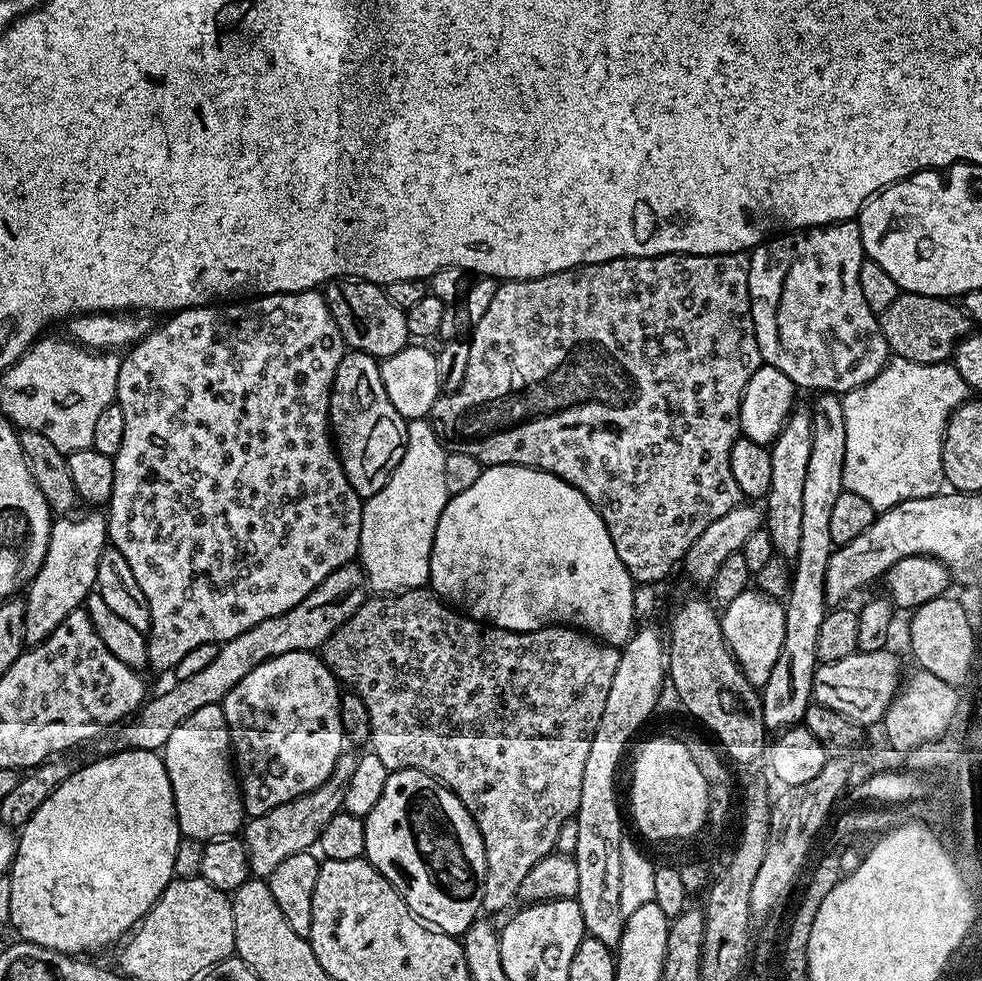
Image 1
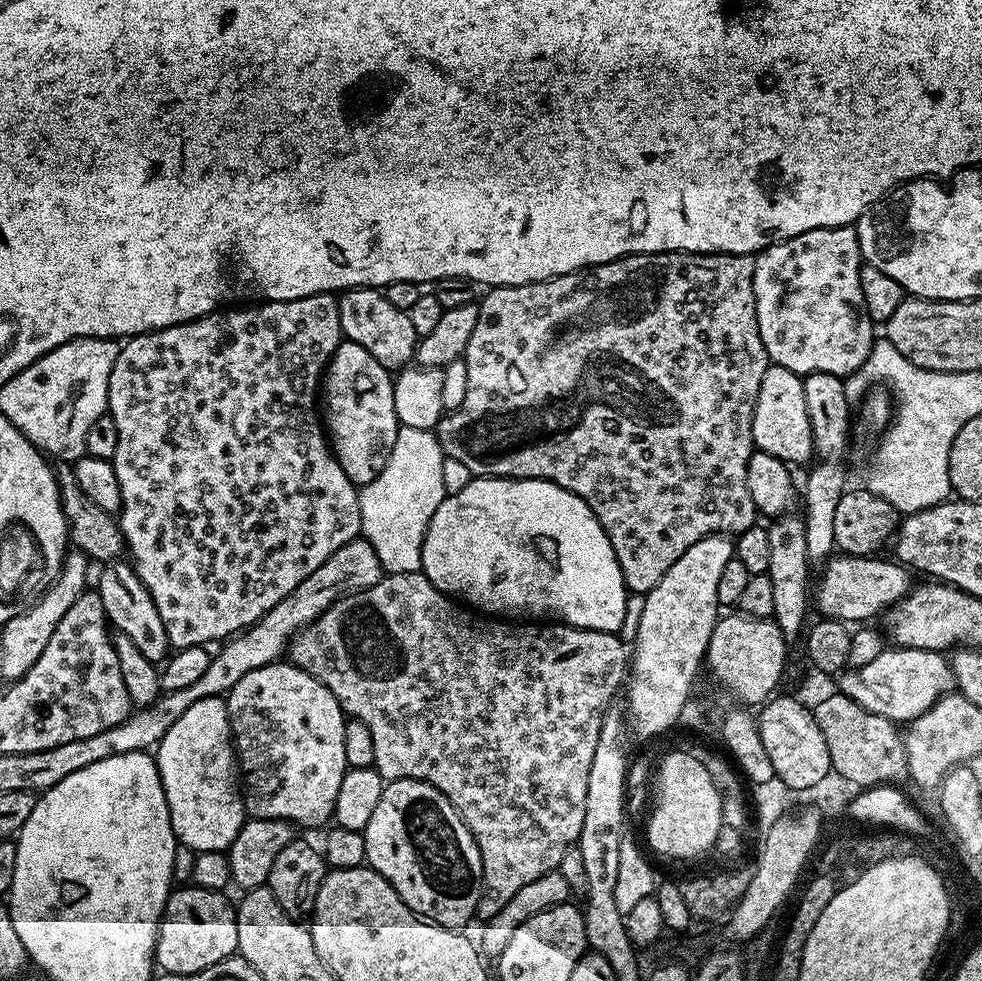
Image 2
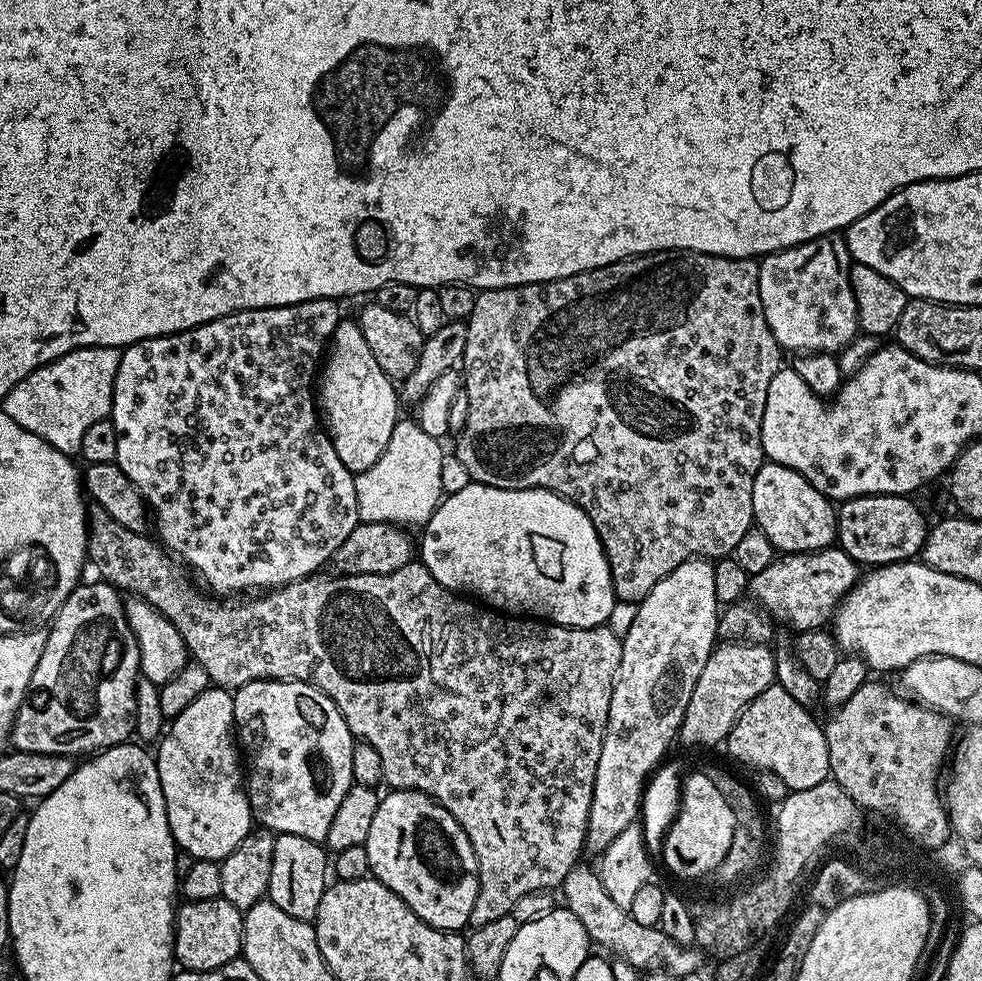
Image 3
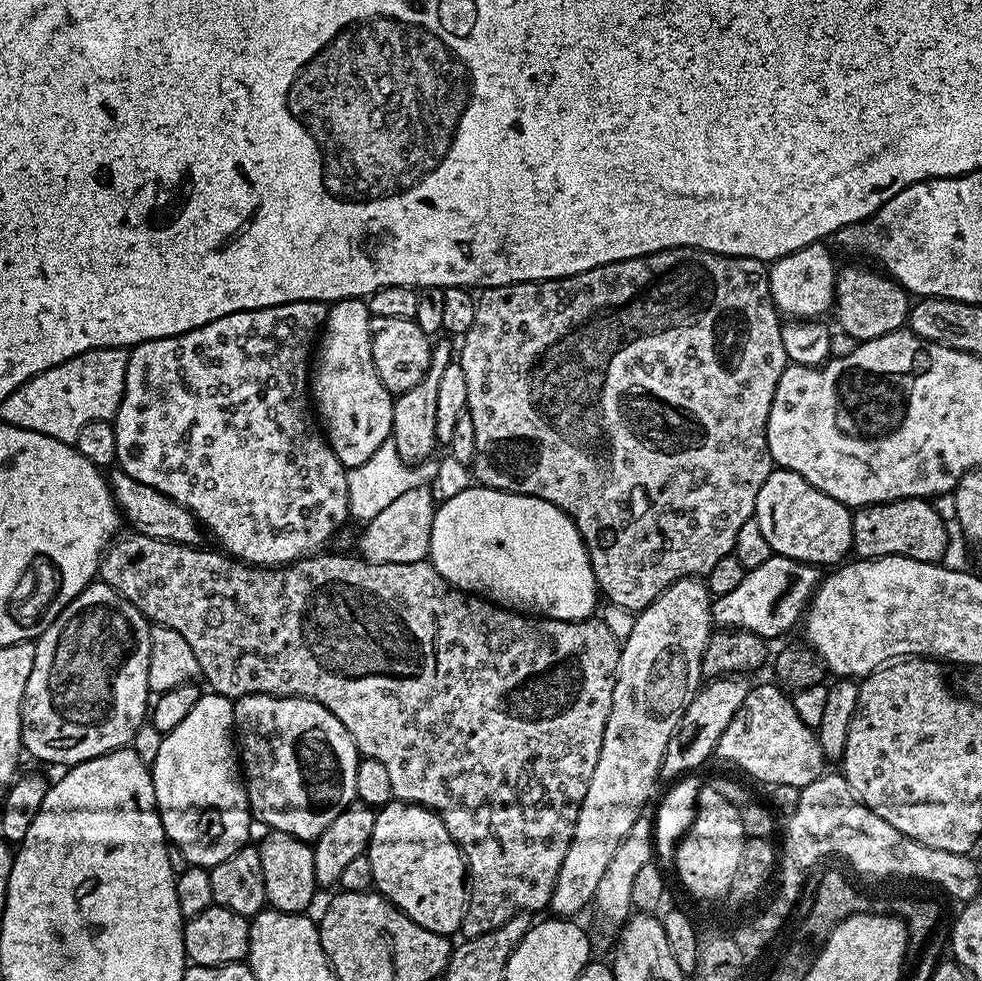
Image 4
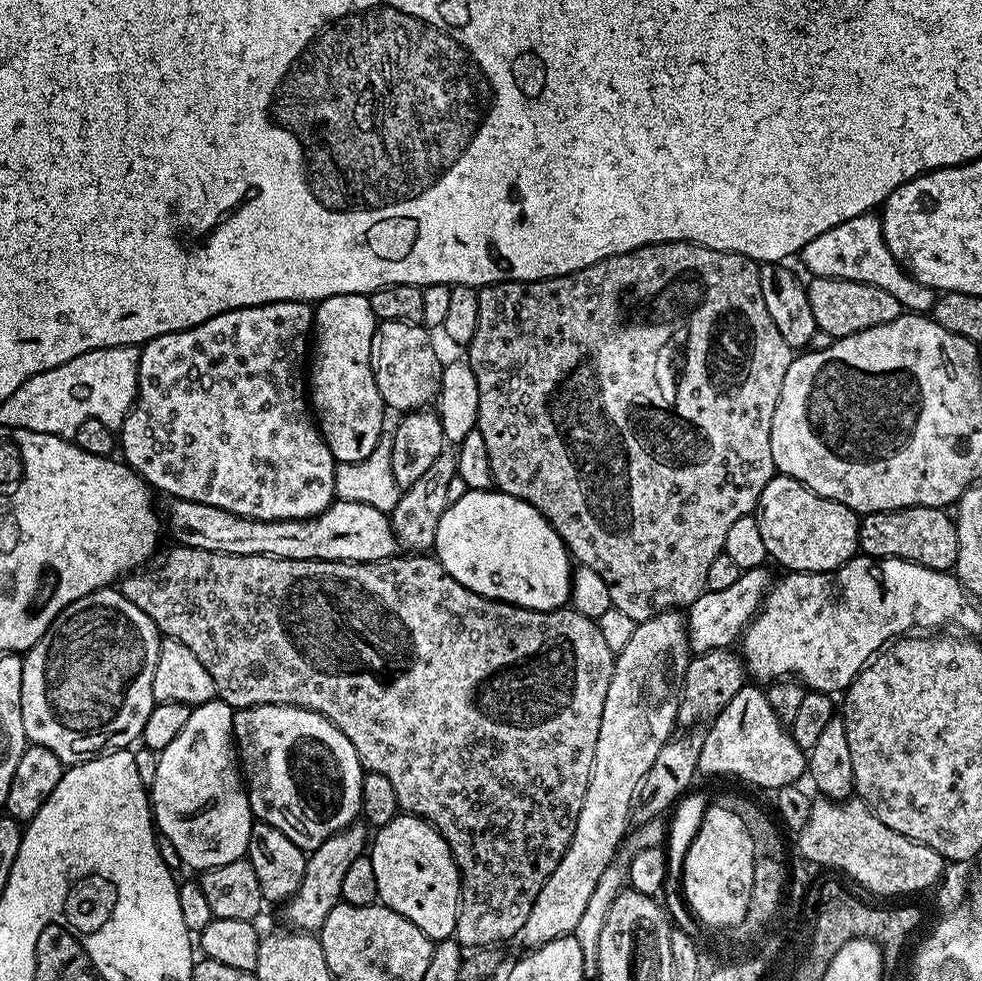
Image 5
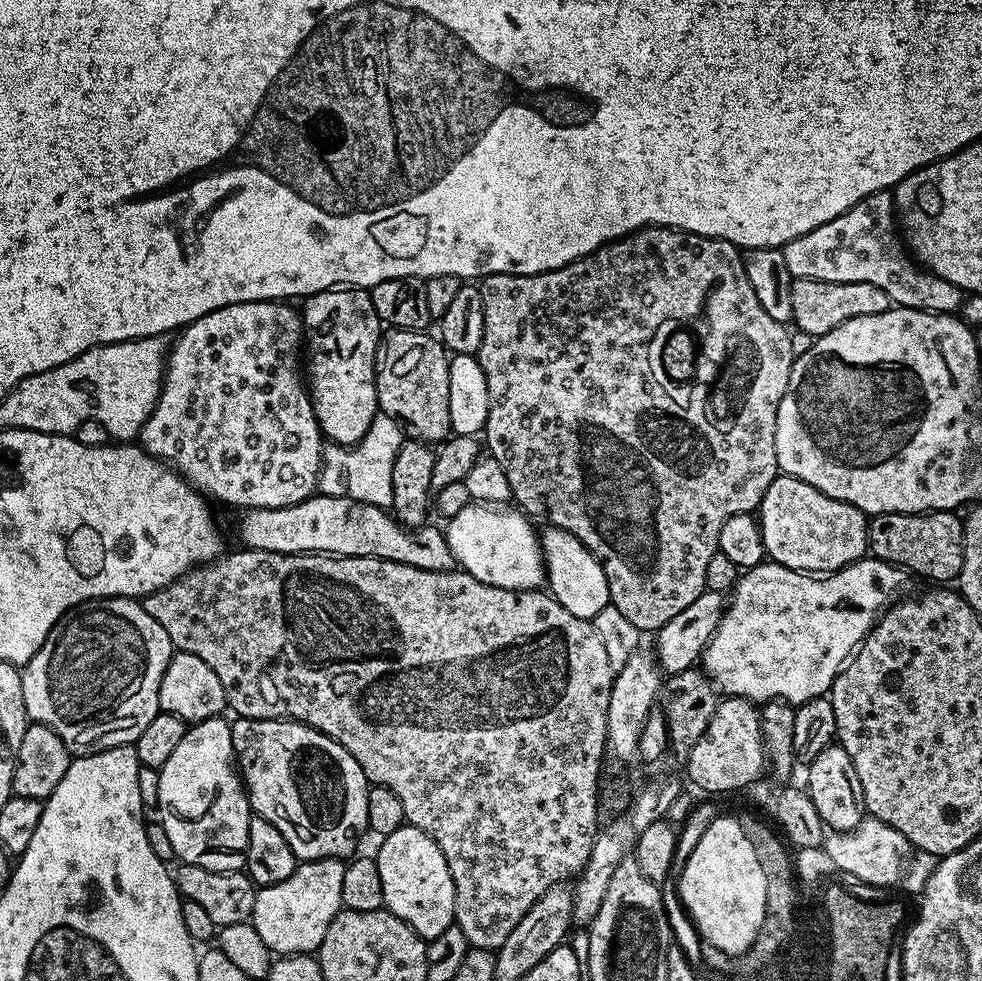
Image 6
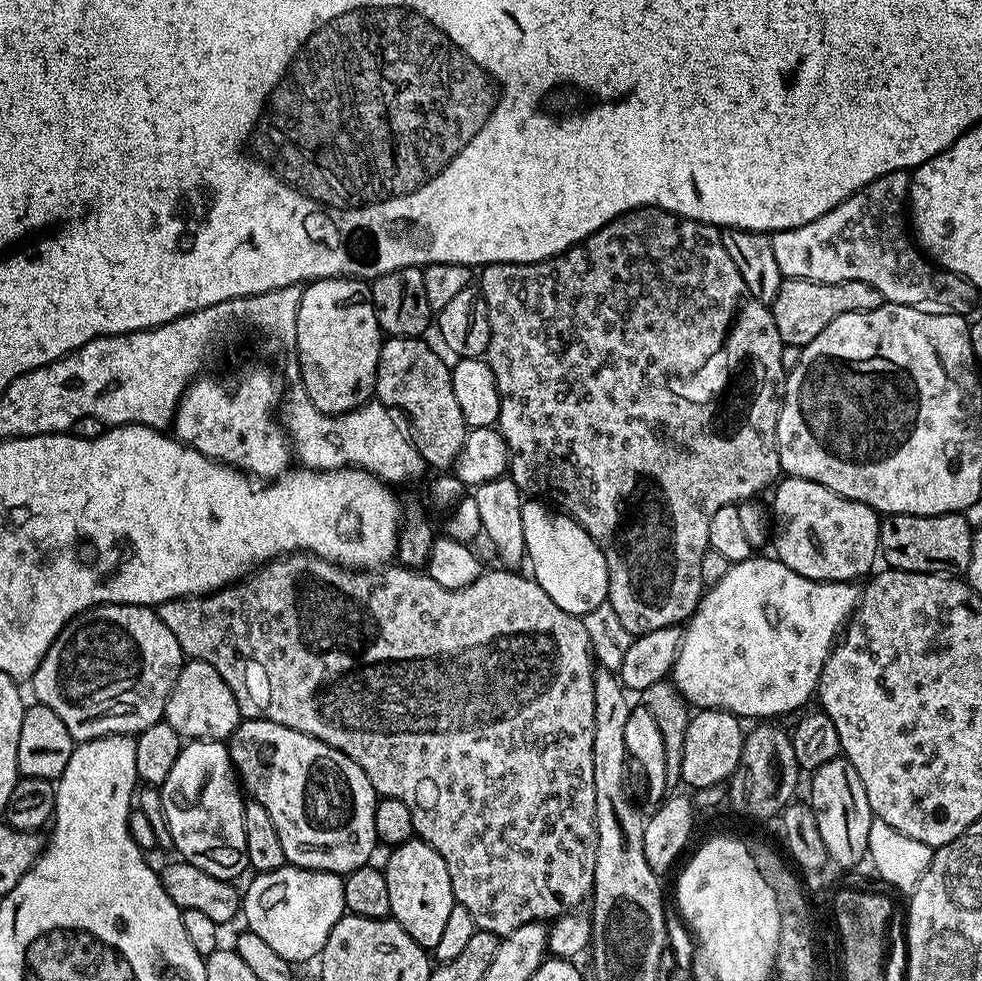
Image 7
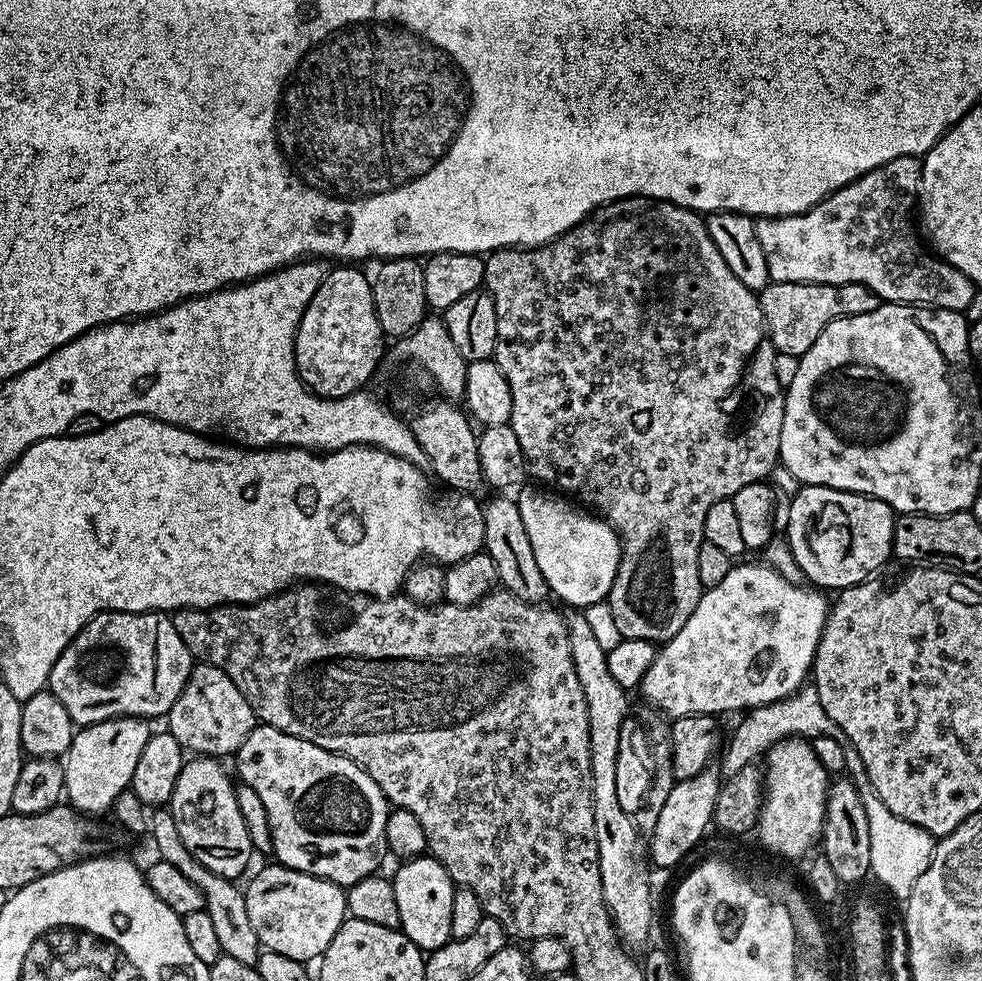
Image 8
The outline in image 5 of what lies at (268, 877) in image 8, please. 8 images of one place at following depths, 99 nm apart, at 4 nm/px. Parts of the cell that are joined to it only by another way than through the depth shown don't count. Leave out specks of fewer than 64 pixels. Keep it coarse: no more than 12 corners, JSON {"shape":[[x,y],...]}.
{"shape":[[353,822],[307,853],[287,927],[319,933],[370,832]]}

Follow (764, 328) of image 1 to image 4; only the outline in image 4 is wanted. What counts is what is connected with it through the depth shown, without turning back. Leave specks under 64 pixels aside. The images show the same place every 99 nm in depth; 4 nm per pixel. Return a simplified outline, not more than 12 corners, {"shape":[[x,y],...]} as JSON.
{"shape":[[823,243],[771,261],[776,311],[814,320],[831,313],[838,264]]}

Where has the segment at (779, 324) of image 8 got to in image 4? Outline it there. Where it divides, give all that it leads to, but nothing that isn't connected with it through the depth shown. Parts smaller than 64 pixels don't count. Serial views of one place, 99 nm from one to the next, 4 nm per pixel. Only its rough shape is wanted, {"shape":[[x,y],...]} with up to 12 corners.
{"shape":[[883,271],[836,273],[834,317],[857,342],[907,325],[910,293]]}

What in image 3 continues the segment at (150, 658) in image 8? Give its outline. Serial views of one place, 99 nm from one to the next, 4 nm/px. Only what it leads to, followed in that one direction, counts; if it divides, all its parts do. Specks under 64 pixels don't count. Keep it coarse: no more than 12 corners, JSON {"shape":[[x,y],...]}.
{"shape":[[119,591],[56,611],[12,727],[80,758],[136,726],[137,639]]}

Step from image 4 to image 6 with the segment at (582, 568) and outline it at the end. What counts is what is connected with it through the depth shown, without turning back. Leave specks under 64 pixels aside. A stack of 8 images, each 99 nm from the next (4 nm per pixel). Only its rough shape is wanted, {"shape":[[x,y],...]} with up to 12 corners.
{"shape":[[517,509],[447,521],[453,561],[487,585],[537,591],[539,535]]}

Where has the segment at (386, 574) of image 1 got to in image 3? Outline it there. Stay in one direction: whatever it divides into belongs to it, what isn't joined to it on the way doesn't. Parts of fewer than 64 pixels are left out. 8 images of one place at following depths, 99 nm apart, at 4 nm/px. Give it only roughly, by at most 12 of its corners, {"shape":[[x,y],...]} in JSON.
{"shape":[[397,419],[356,476],[361,521],[427,524],[442,499],[441,441]]}

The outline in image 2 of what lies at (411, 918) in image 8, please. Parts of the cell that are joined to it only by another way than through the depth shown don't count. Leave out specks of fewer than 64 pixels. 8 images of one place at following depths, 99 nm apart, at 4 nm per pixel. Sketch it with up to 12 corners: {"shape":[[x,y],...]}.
{"shape":[[389,780],[367,863],[417,916],[463,929],[484,889],[456,807]]}

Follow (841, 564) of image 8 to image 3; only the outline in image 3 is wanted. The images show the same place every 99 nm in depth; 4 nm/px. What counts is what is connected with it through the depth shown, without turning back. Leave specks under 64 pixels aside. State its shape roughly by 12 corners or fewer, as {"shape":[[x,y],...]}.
{"shape":[[766,462],[752,518],[781,553],[837,543],[833,501]]}

